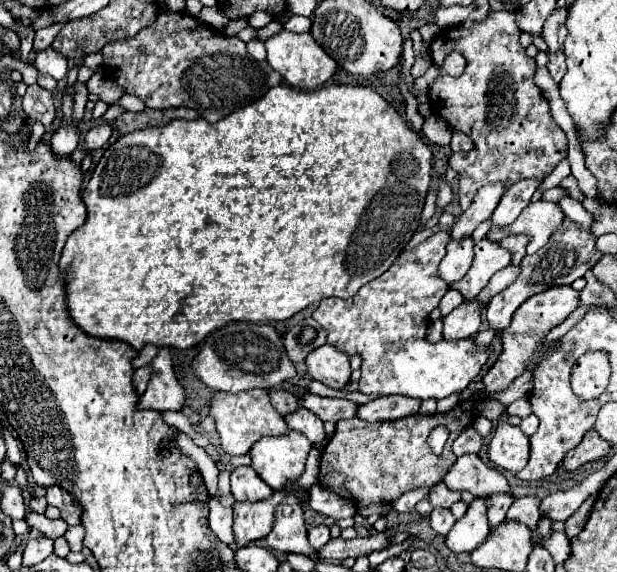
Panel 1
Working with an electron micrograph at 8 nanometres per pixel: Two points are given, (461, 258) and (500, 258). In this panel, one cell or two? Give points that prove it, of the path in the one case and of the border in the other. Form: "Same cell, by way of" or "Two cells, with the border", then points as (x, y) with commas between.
Two cells, with the border (449, 284), (461, 281), (462, 277), (466, 276), (466, 273), (468, 273), (468, 271), (470, 270), (470, 265), (473, 261), (473, 248), (475, 245)

